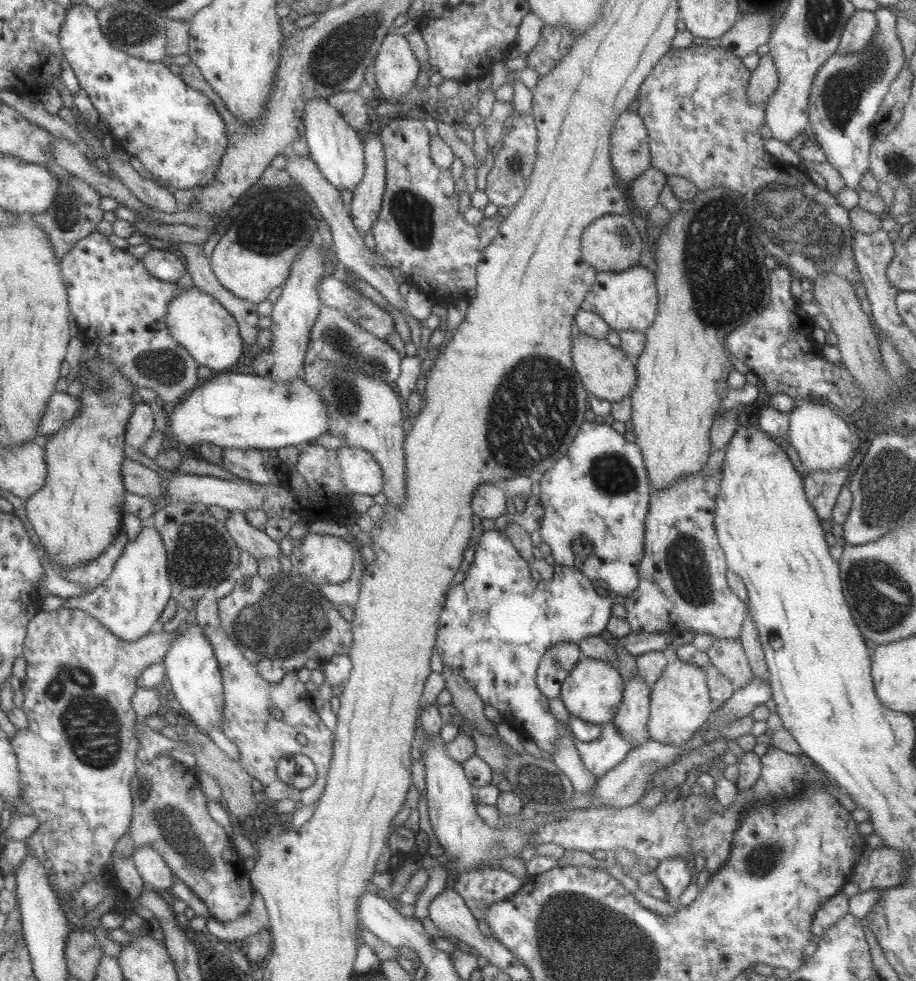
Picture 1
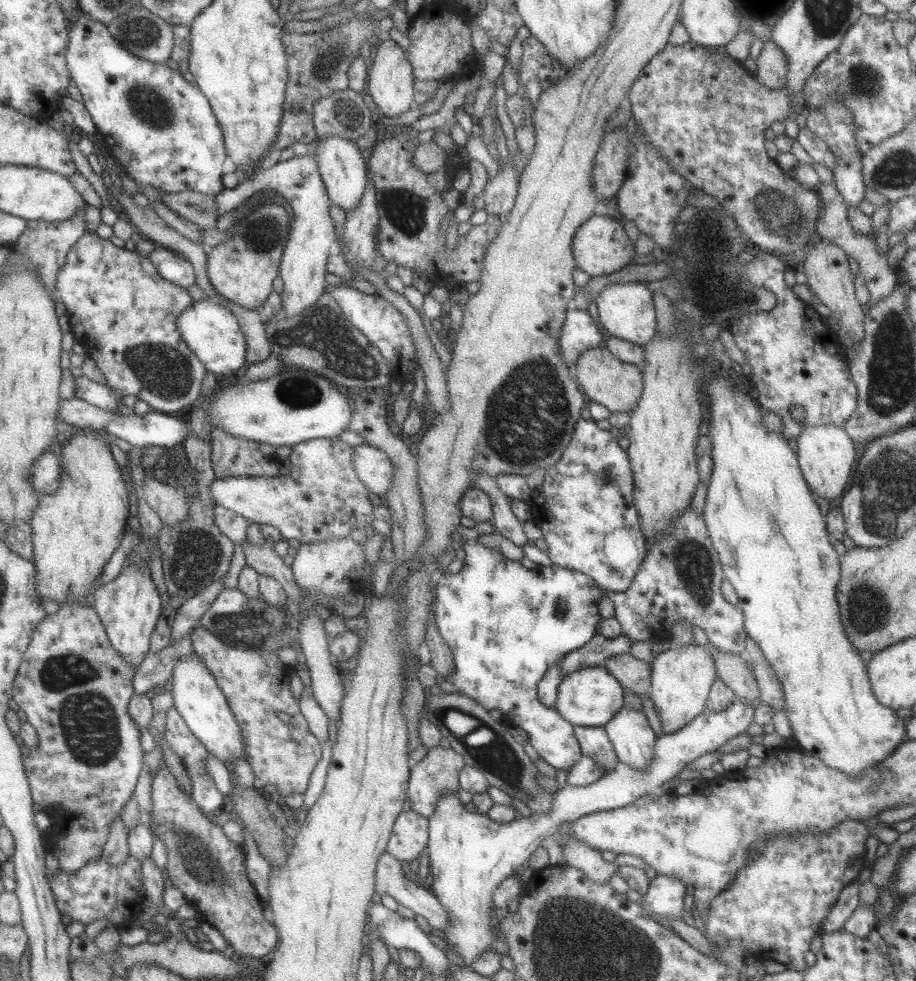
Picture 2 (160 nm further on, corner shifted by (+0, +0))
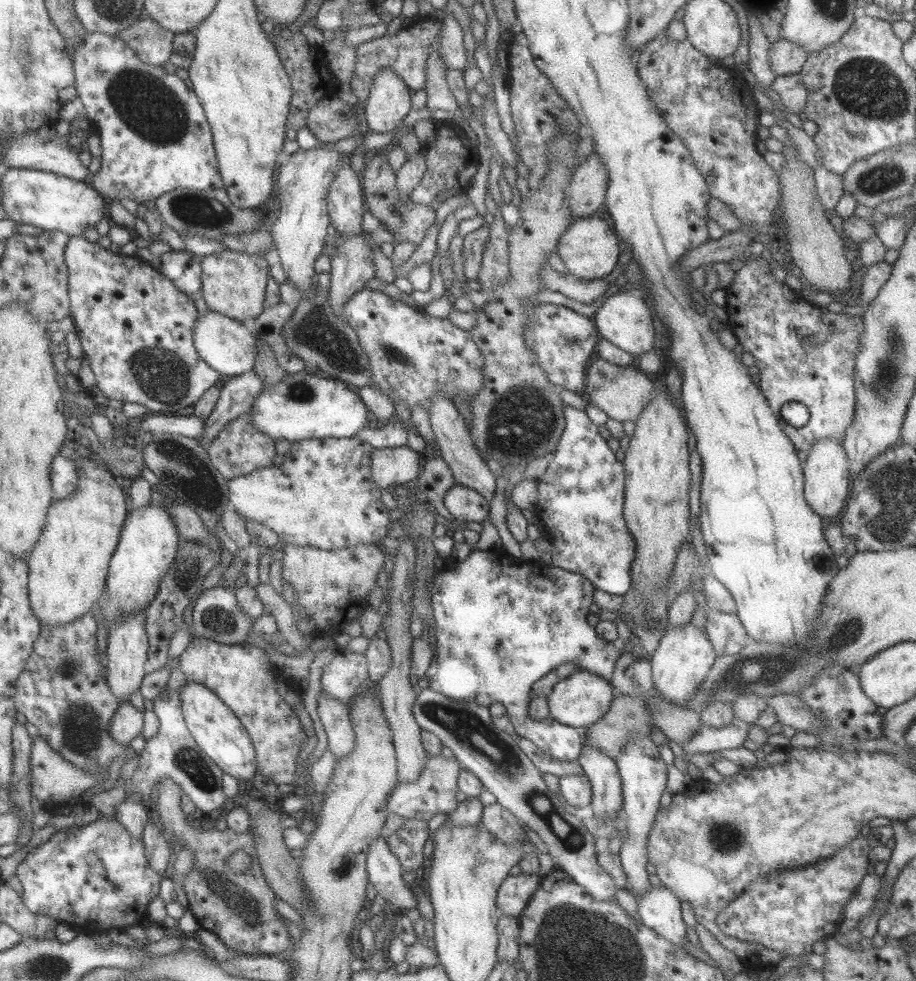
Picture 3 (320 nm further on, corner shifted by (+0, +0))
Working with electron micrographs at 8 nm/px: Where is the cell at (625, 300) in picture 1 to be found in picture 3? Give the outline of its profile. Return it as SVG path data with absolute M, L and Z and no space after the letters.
M619 286L619 290L601 304L591 320L600 339L608 341L637 359L641 354L653 349L655 328L651 314L652 310L644 298L635 298L631 296L629 289Z

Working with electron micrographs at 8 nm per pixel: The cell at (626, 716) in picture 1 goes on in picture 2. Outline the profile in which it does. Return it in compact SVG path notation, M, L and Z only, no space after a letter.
M623 705L617 711L617 714L607 724L604 724L603 728L607 733L609 742L619 763L623 763L623 765L627 765L631 769L643 769L643 767L647 767L651 763L656 737L647 724L643 711L634 711Z

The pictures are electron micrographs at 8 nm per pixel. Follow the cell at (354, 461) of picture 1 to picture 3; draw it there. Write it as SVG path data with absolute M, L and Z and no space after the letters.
M407 446L374 448L370 454L371 478L379 489L414 483L425 458Z

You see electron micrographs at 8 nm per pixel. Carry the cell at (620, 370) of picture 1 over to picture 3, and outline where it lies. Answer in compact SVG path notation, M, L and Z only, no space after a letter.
M598 359L587 368L586 388L582 395L589 400L589 404L603 411L608 418L634 424L647 403L654 398L656 385L656 382L649 380L635 365L617 366Z

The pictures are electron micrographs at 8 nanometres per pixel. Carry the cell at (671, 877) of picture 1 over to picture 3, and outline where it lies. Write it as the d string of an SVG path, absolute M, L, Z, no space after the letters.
M651 887L636 898L639 920L677 948L684 949L685 924L681 921L679 899L666 887Z

